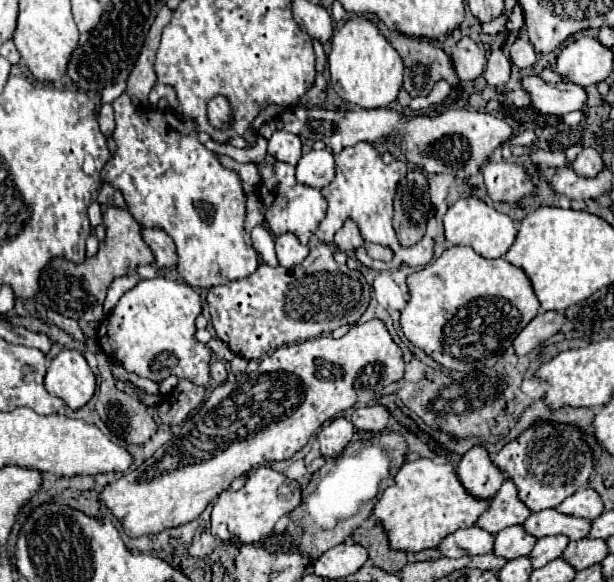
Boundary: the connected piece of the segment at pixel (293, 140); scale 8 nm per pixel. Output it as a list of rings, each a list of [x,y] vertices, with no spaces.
[[[276,131],[270,139],[268,139],[268,155],[272,155],[274,159],[288,163],[288,165],[296,165],[298,159],[302,157],[300,153],[302,143],[300,137],[288,131]]]

